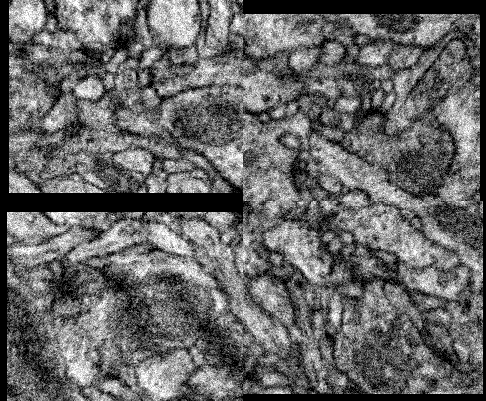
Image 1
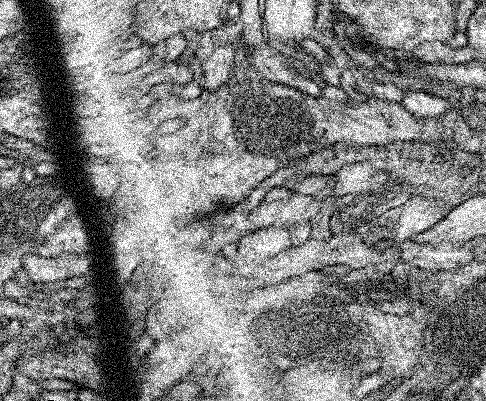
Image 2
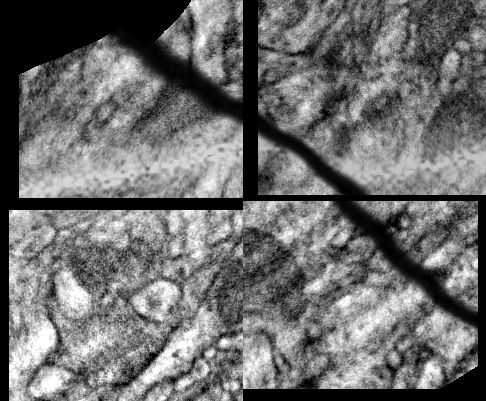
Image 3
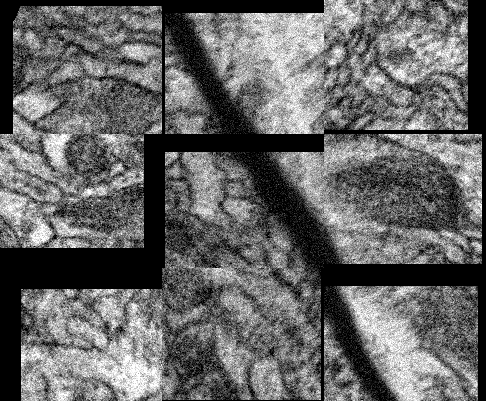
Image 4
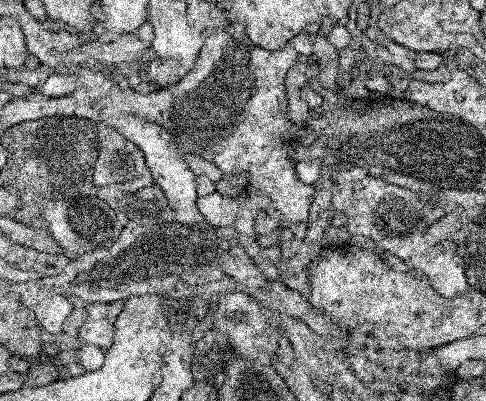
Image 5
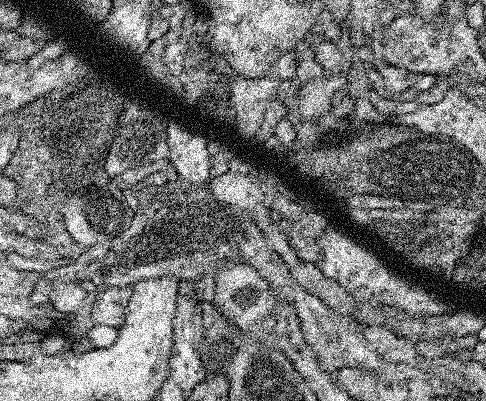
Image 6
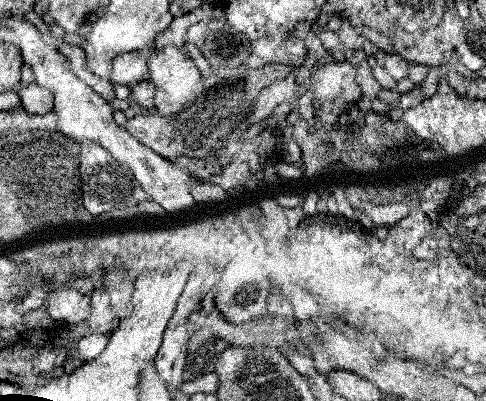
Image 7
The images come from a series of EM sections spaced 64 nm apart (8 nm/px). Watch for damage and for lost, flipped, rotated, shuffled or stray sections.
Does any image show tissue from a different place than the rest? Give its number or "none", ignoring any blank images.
none

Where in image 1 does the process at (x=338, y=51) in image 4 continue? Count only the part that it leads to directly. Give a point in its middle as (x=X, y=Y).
(x=332, y=53)

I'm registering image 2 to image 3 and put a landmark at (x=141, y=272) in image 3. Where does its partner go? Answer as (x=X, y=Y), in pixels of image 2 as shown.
(x=351, y=207)

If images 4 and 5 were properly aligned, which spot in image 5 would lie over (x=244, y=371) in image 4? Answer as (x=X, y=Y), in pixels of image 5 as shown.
(x=269, y=360)

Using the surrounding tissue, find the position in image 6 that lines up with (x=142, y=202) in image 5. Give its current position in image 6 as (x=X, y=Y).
(x=155, y=186)

